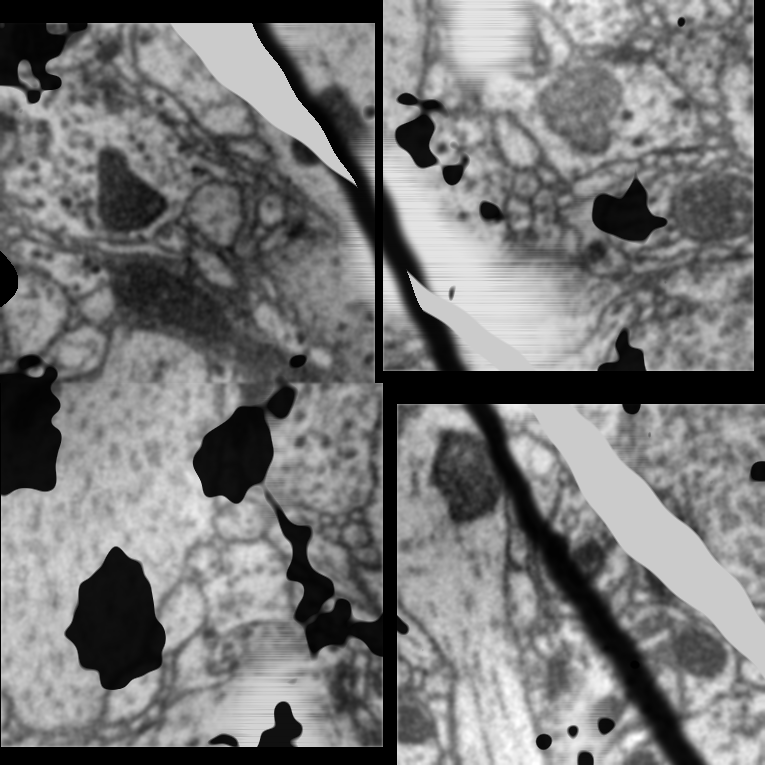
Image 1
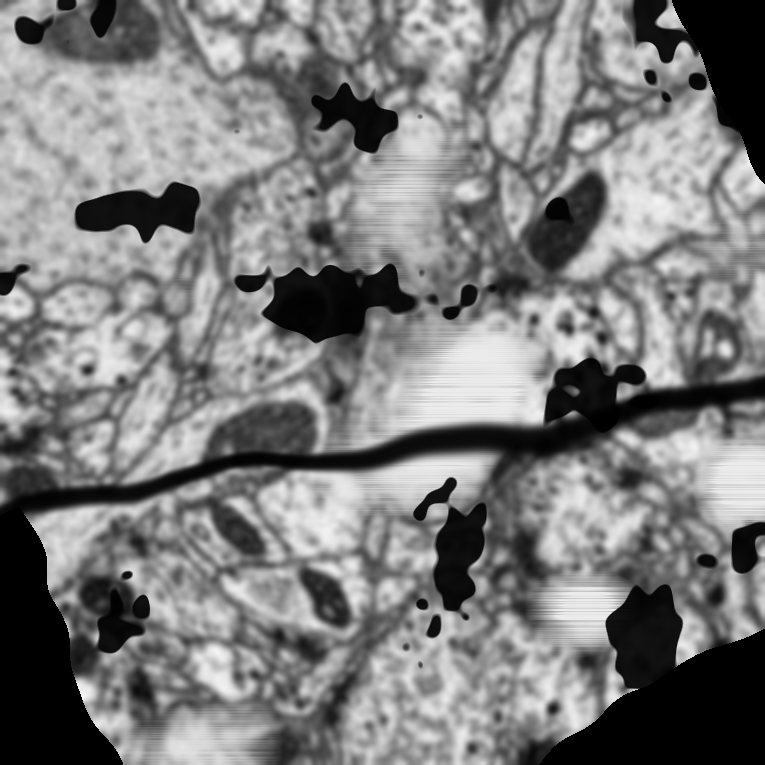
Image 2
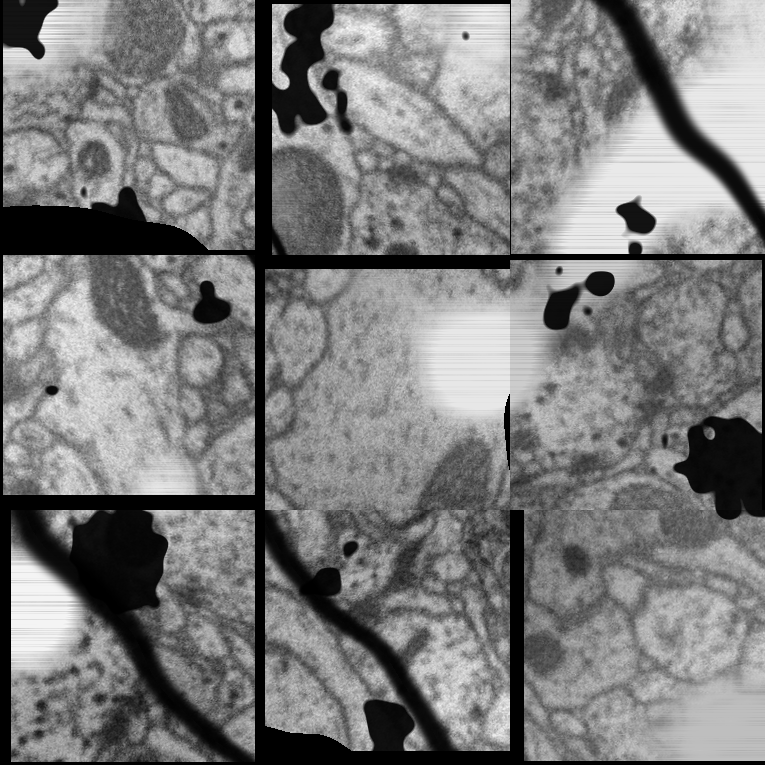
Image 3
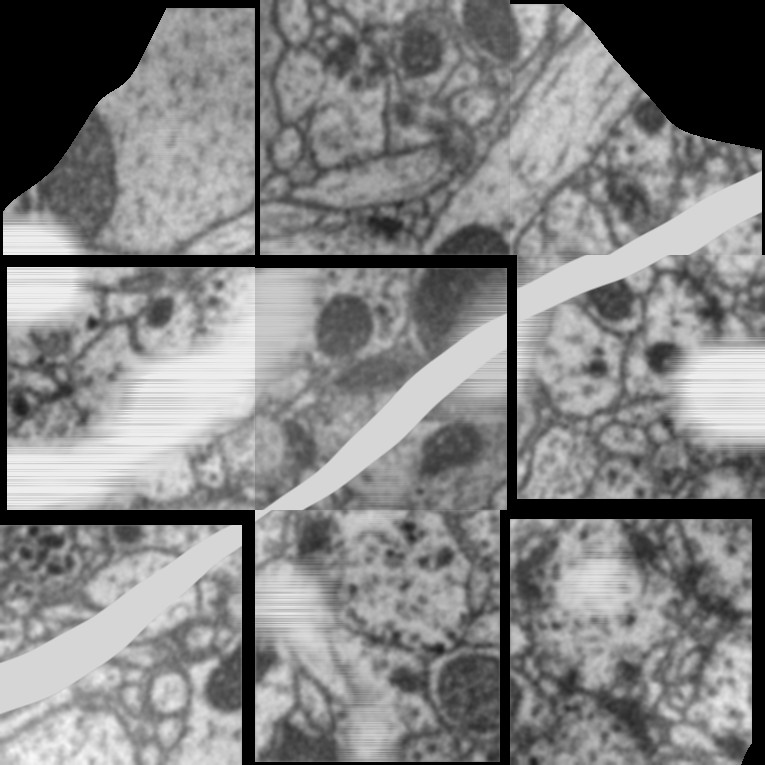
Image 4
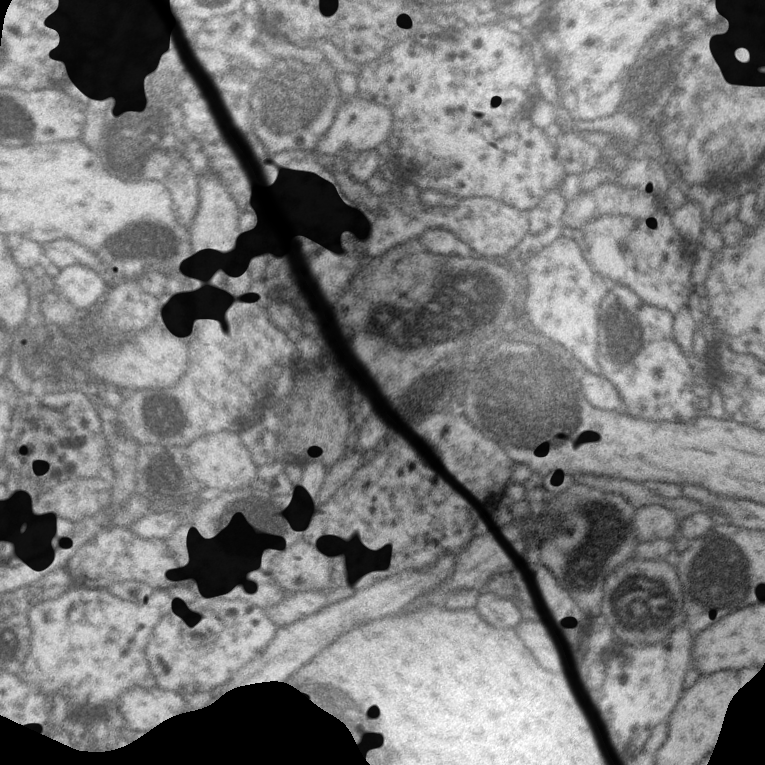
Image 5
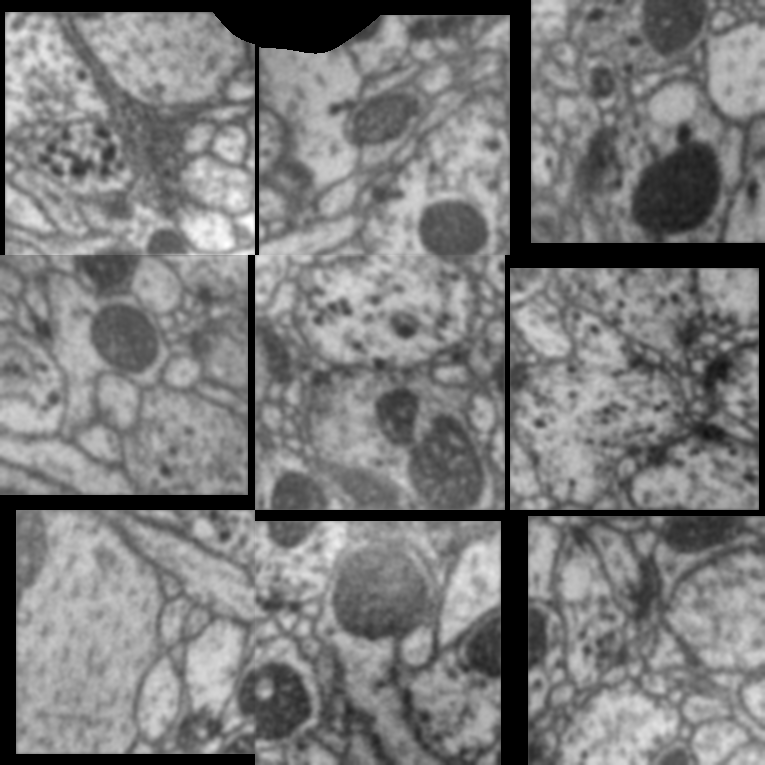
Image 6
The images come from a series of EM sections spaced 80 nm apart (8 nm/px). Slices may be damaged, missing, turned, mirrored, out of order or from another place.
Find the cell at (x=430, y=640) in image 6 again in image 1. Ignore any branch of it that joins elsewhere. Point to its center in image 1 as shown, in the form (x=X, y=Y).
(x=523, y=596)

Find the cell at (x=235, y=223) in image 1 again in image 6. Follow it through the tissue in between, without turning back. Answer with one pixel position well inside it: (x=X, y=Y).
(x=157, y=286)

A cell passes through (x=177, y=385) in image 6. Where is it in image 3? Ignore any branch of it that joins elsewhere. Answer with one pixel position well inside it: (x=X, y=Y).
(x=206, y=635)

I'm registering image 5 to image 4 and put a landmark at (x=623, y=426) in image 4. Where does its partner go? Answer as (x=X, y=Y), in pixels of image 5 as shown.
(x=557, y=212)

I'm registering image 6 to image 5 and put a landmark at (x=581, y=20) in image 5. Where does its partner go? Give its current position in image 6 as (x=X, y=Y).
(x=715, y=453)

